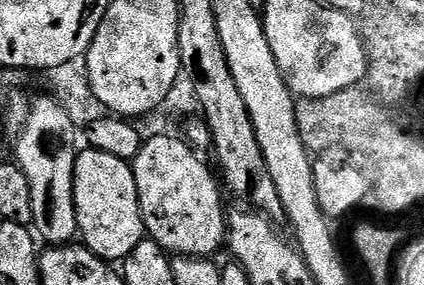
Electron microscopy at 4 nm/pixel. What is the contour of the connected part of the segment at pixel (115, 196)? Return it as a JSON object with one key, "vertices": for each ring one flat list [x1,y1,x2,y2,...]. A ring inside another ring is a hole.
{"vertices":[[80,150,75,157,75,212,78,234,81,236,82,246,90,249,98,259,122,261,145,238,135,168,128,160,113,157,113,153,86,150]]}

